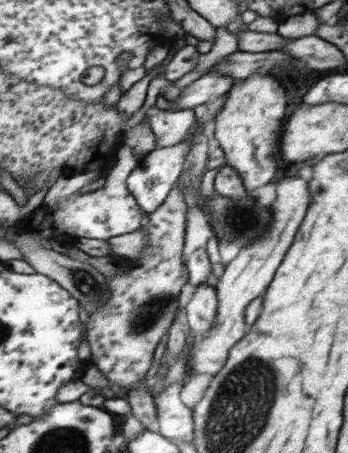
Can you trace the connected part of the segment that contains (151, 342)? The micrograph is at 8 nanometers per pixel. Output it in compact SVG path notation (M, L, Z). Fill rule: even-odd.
M176 182L166 200L155 211L148 214L148 224L146 224L148 233L145 234L147 246L143 249L142 255L134 259L134 266L122 266L121 269L126 270L124 274L109 278L110 288L114 290L114 295L94 315L87 316L87 340L92 348L90 363L95 365L114 385L130 392L127 401L135 416L134 420L140 420L146 429L154 429L157 422L156 401L152 400L152 395L146 391L148 388L146 372L152 368L156 346L162 342L168 328L173 326L178 310L180 310L180 304L178 304L180 292L184 284L188 282L188 271L186 272L184 262L182 262L184 226L187 220L184 196L184 188L180 188L180 183Z

